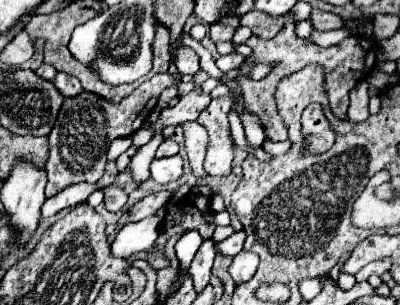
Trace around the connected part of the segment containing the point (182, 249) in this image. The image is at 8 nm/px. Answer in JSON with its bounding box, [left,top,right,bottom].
[175,231,203,275]

